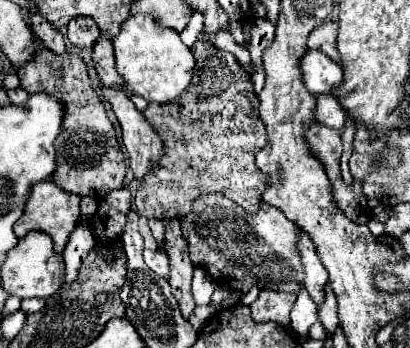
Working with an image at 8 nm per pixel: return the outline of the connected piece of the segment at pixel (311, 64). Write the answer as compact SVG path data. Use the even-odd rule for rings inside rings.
M306 49L298 67L302 71L304 85L312 95L330 93L342 81L340 65L316 49Z

